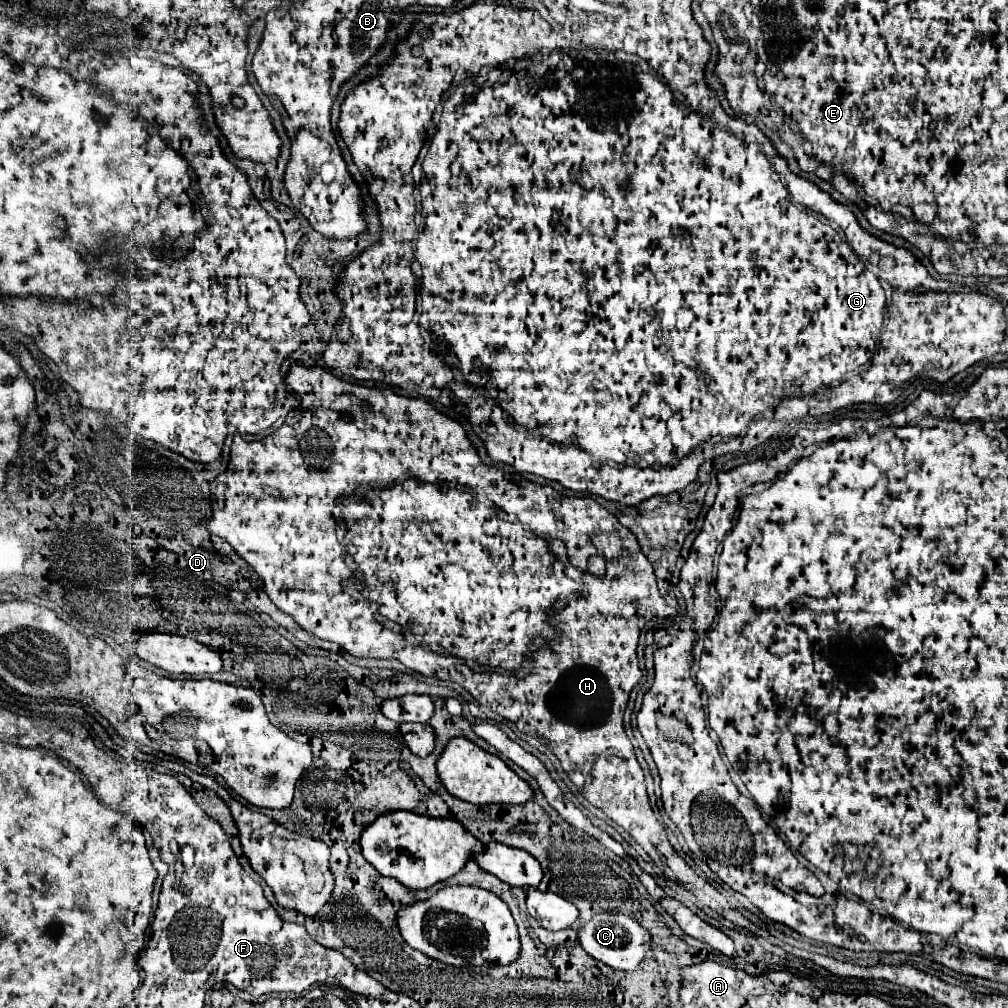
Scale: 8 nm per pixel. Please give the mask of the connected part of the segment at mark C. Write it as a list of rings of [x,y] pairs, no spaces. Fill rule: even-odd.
[[[602,912],[592,916],[588,922],[578,922],[572,926],[576,930],[576,938],[580,946],[598,962],[614,968],[614,970],[634,970],[650,952],[650,934],[632,918],[624,914]]]

